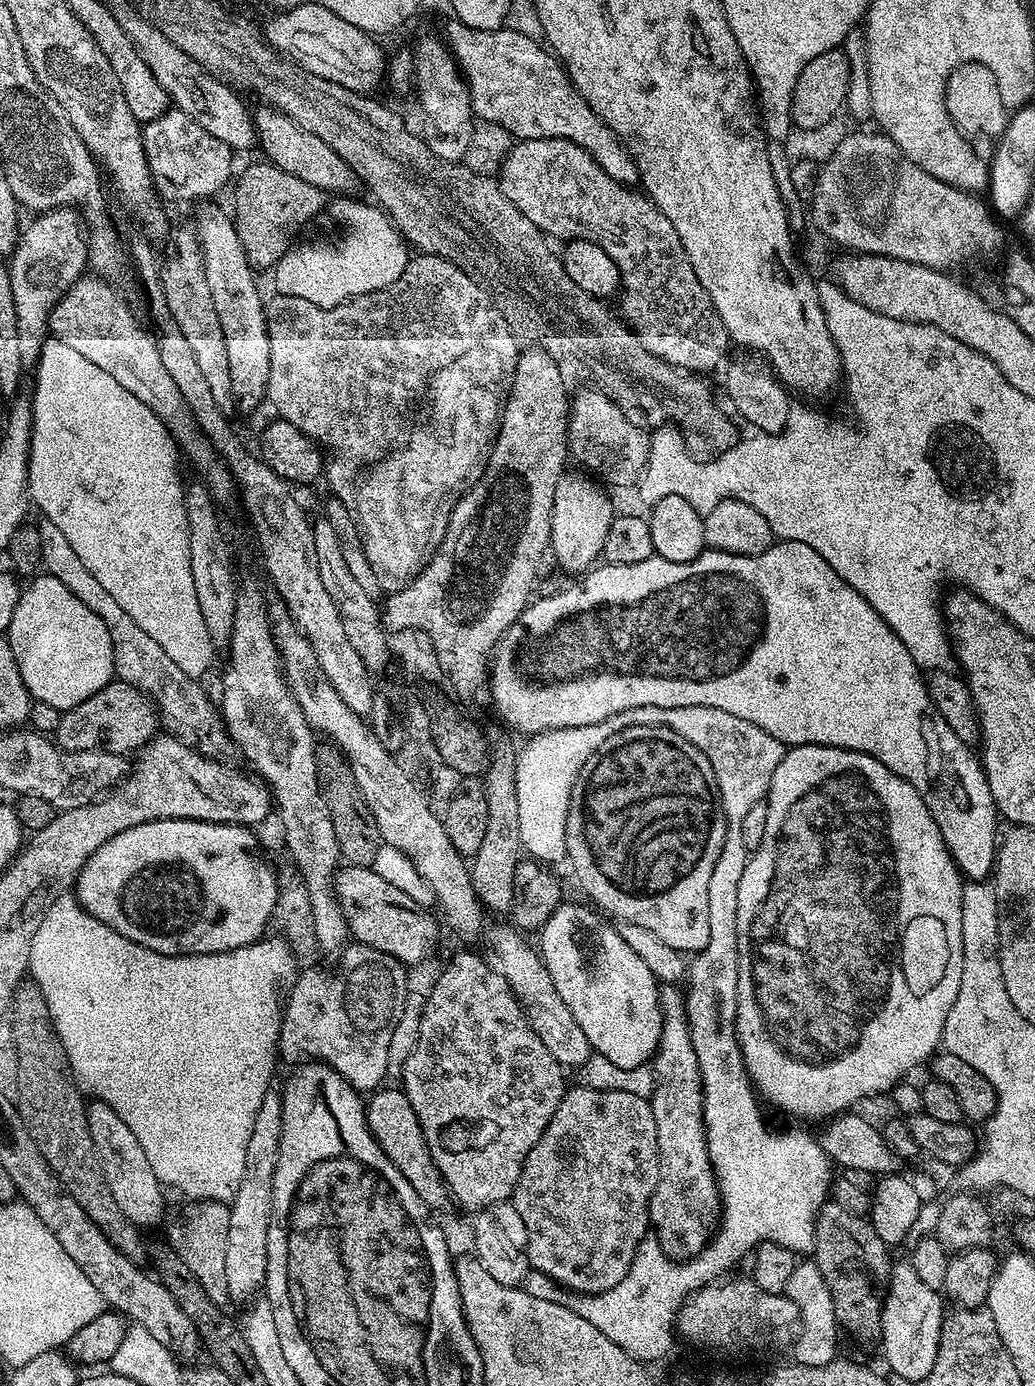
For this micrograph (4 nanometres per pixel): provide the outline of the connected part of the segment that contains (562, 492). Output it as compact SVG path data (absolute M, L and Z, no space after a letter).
M580 470L575 471L564 471L562 478L558 478L558 486L554 490L550 549L557 565L561 564L568 572L583 574L601 559L614 509L611 498L603 492L605 489L591 475Z

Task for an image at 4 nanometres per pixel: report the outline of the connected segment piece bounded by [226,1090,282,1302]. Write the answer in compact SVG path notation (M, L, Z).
M269 1090L264 1095L258 1118L254 1118L254 1130L250 1130L250 1142L246 1146L246 1170L238 1184L238 1194L230 1202L230 1230L226 1234L226 1286L229 1301L248 1300L263 1289L266 1278L266 1242L272 1221L274 1202L274 1176L280 1157L282 1096Z

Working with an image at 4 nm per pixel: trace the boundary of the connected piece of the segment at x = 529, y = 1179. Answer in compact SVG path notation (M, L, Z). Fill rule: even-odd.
M587 1086L579 1087L569 1087L565 1091L558 1110L554 1110L554 1114L550 1118L550 1126L546 1126L542 1138L538 1138L538 1142L534 1142L534 1150L530 1150L530 1154L526 1154L526 1162L522 1166L522 1174L512 1191L510 1203L514 1206L514 1210L518 1210L518 1215L521 1216L522 1223L526 1226L529 1265L535 1271L549 1276L551 1280L567 1291L577 1294L595 1294L618 1286L618 1282L622 1282L622 1278L626 1278L626 1274L634 1262L634 1254L638 1250L638 1246L649 1235L648 1207L650 1198L658 1186L660 1155L658 1154L658 1130L654 1126L652 1105L647 1099L638 1097L637 1094L624 1093L621 1089L602 1090Z

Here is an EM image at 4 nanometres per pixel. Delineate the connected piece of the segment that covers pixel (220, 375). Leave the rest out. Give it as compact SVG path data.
M191 227L184 228L176 236L176 249L168 261L160 268L162 290L166 294L166 306L182 330L186 343L190 345L194 358L217 404L218 410L232 414L237 411L236 395L230 378L230 362L226 358L226 338L222 338L222 325L218 322L218 313L214 311L214 301L210 286L206 283L204 256L200 252L200 241L196 239Z

